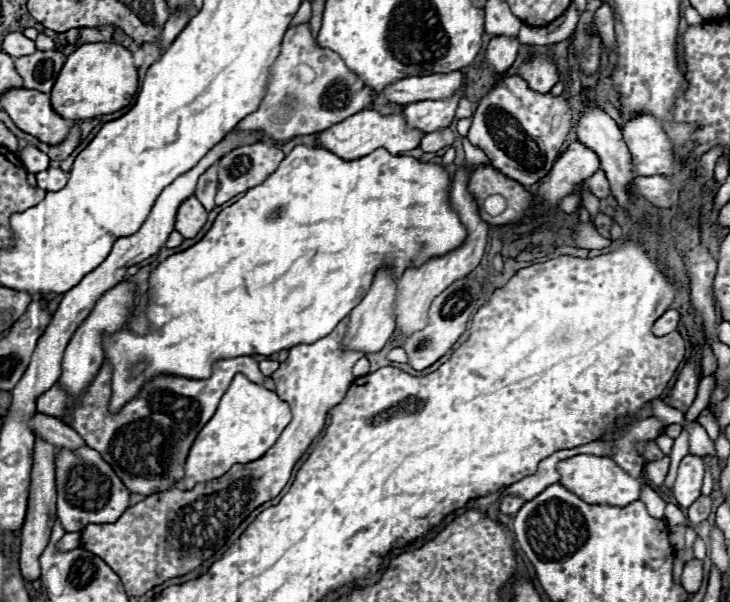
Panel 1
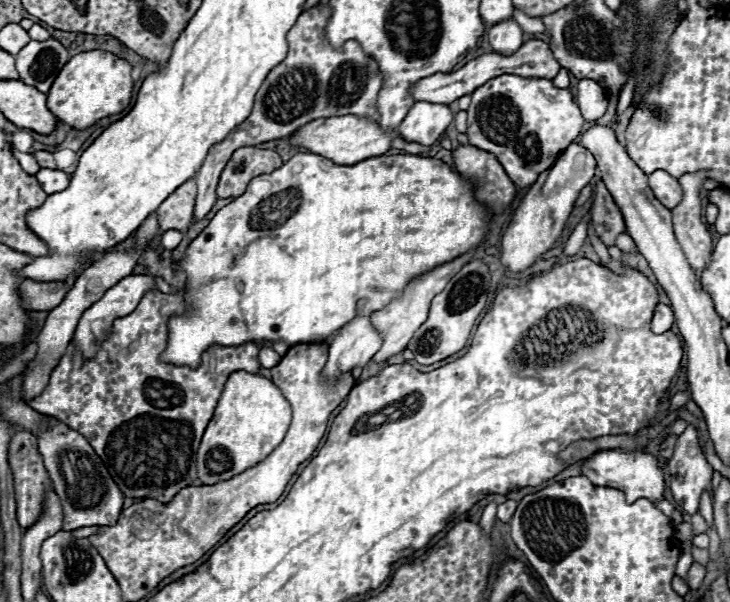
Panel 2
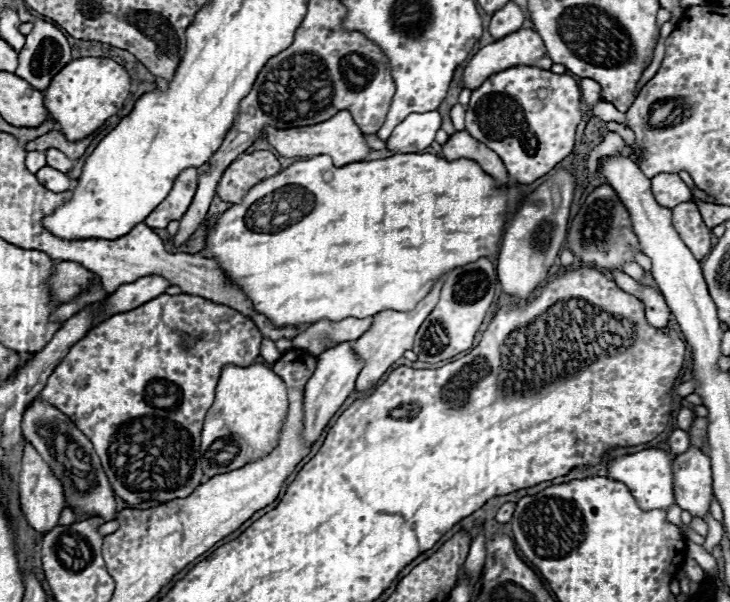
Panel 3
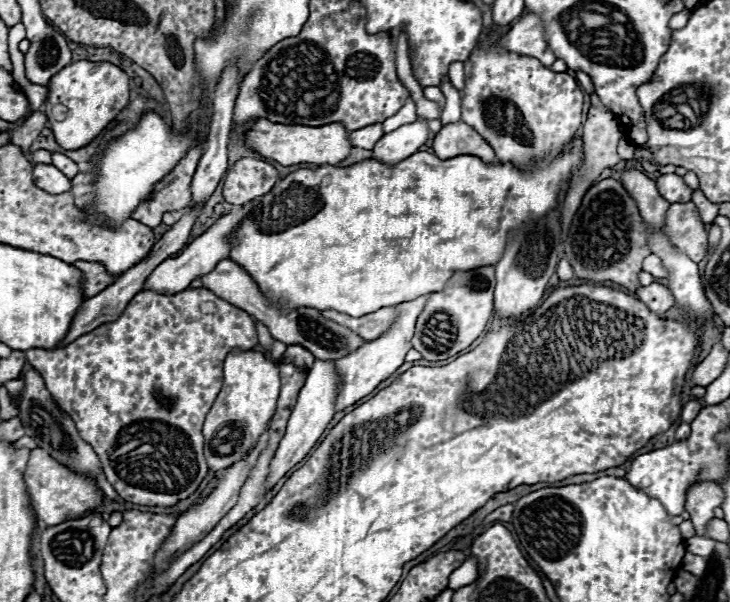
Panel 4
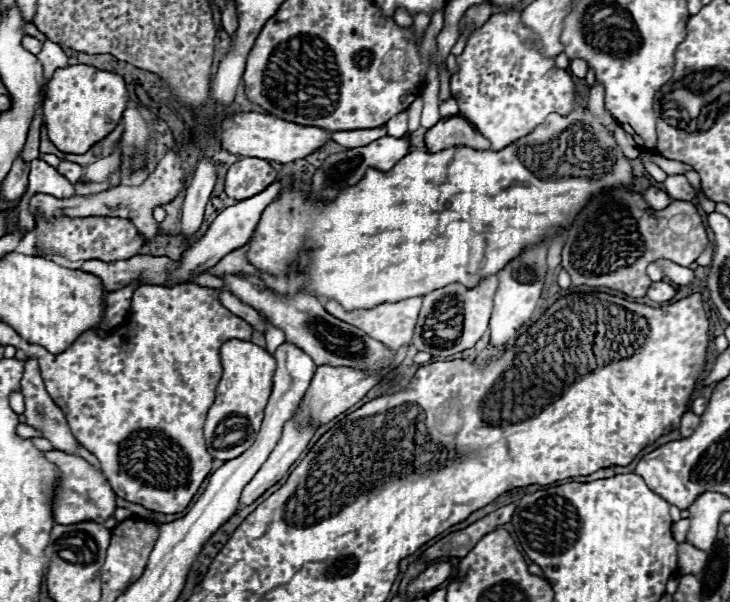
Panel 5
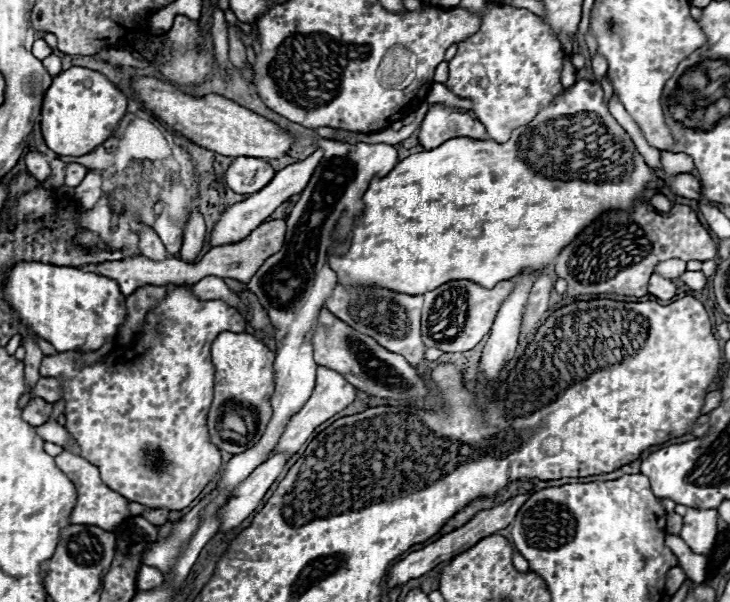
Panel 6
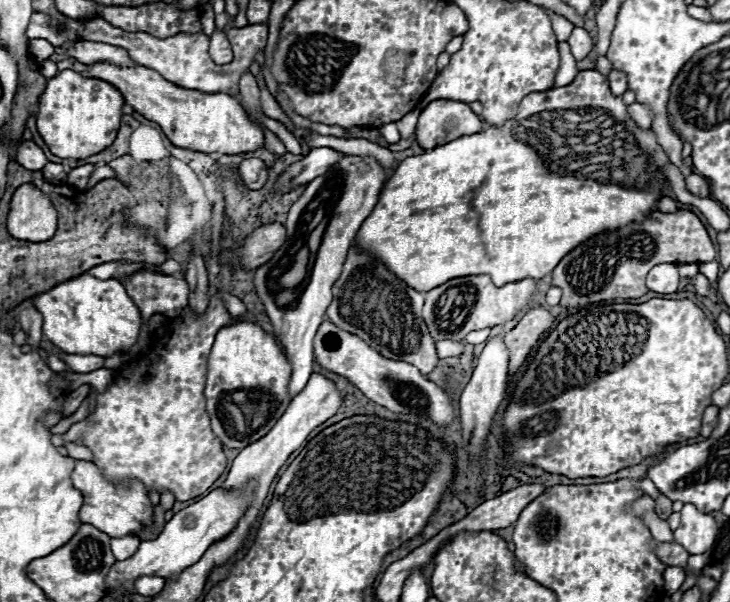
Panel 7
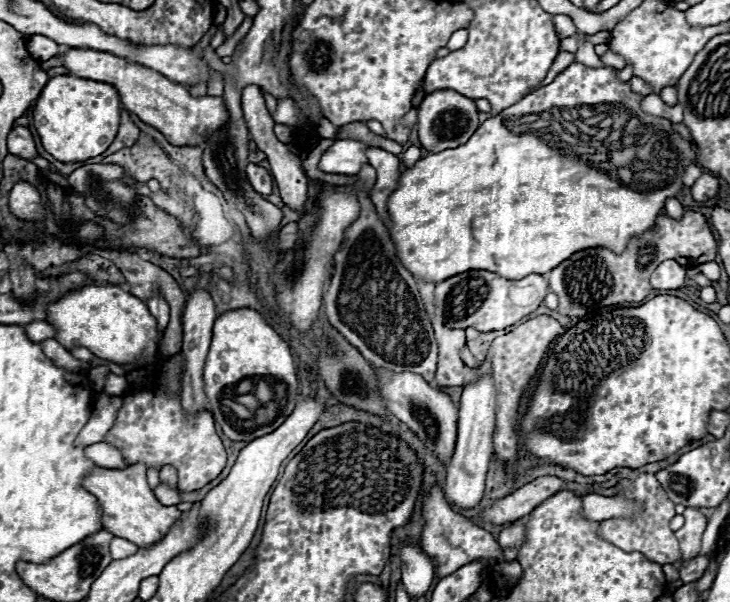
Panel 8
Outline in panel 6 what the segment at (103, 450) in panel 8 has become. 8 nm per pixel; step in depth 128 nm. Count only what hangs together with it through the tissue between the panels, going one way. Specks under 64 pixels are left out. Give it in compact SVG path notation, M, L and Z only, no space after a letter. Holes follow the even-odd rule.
M52 420L52 422L46 422L44 426L38 426L38 434L40 434L44 440L54 442L54 444L62 446L64 450L68 450L68 452L80 456L80 446L78 446L76 442L72 442L72 438L70 438L70 434L66 432L66 428L60 426L58 422Z

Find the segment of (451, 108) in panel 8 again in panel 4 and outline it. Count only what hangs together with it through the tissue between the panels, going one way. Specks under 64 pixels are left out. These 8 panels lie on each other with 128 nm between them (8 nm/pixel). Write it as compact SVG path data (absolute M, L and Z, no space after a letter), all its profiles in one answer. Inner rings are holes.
M454 122L454 124L442 126L442 130L434 136L432 142L434 142L434 146L432 146L434 154L442 156L442 158L472 154L472 156L486 160L488 164L496 162L494 150L486 144L486 140L482 140L482 136L478 136L478 132L474 132L464 122Z

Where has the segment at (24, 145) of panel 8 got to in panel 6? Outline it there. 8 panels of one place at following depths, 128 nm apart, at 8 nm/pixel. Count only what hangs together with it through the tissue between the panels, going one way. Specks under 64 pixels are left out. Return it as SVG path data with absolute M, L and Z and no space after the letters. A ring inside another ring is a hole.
M38 150L28 152L28 154L24 156L24 162L26 162L28 172L30 172L38 182L42 182L42 180L46 180L46 178L50 176L50 166L48 166L48 162L44 160L44 156L42 156Z

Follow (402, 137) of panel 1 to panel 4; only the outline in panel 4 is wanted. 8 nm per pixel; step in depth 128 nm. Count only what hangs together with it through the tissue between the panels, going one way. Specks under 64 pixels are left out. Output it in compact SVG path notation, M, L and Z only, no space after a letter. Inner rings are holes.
M258 118L250 130L244 134L244 146L254 150L266 160L276 160L282 166L294 166L302 162L312 164L338 164L344 160L352 148L348 142L348 130L342 124L326 124L326 126L288 126L276 124L266 118Z

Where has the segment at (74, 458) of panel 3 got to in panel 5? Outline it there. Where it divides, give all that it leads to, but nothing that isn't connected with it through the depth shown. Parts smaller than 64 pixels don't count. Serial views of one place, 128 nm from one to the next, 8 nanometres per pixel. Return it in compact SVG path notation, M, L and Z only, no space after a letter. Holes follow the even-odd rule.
M28 358L24 364L22 394L26 398L26 424L38 428L56 450L74 454L76 438L72 436L62 410L52 402L52 398L46 392L36 358Z

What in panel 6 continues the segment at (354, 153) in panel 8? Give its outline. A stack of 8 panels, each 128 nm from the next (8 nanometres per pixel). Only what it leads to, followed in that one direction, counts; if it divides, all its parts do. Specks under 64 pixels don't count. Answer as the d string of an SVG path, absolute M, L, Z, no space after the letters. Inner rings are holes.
M318 148L316 152L312 152L308 158L304 160L298 160L290 166L286 166L284 170L280 170L262 190L258 190L256 194L252 194L248 200L244 202L238 202L234 206L228 206L226 212L222 214L222 218L218 220L218 224L214 226L214 232L210 236L210 244L212 246L218 246L218 244L232 244L232 242L238 242L238 240L244 240L254 228L258 228L258 224L262 224L282 202L286 202L290 196L294 194L300 194L302 188L306 188L310 176L314 174L314 168L320 164L324 156L324 150Z

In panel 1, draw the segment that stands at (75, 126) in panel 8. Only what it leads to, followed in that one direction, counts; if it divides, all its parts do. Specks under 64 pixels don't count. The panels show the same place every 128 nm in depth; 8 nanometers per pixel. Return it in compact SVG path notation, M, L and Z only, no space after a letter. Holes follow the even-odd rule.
M84 44L68 56L62 66L50 100L52 108L66 120L90 120L96 116L112 114L128 106L138 90L138 72L132 62L132 54L118 44Z

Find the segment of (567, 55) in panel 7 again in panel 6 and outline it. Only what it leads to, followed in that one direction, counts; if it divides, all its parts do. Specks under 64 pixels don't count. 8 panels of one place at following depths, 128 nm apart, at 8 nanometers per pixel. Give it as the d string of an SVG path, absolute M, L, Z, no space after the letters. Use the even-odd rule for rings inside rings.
M570 56L564 58L564 70L562 70L562 78L560 80L562 80L562 86L564 88L570 88L570 84L576 82L576 68L572 66Z

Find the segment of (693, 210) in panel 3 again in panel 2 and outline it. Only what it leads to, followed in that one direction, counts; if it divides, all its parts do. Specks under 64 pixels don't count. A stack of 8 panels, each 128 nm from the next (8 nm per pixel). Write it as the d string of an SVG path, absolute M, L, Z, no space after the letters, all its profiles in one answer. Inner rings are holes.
M704 172L682 176L680 184L684 190L684 198L672 210L672 214L676 214L674 216L676 238L682 250L686 252L690 266L696 272L702 272L702 268L710 264L710 252L712 252L712 236L702 220L702 206L700 206L702 182L704 182Z

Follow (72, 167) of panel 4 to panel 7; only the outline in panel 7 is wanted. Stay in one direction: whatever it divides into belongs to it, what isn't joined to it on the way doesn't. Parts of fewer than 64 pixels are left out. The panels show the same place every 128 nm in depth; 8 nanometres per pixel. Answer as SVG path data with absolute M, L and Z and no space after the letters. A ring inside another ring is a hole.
M84 164L84 166L78 166L78 168L72 168L72 172L68 174L68 182L80 190L86 190L86 184L90 180L94 172L94 164Z

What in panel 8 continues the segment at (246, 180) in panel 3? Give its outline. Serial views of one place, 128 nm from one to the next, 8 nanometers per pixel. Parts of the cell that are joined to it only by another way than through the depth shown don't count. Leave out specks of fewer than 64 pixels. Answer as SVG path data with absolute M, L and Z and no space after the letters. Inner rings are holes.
M248 164L246 168L246 174L248 174L248 180L252 184L252 188L260 194L272 194L272 188L274 188L274 182L272 182L272 176L266 168L258 166L258 164Z

